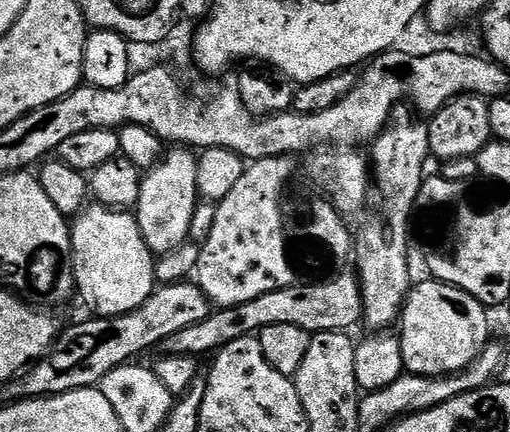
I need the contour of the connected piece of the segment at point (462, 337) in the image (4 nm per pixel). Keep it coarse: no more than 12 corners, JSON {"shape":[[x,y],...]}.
{"shape":[[413,284],[398,322],[411,375],[462,372],[489,344],[479,297]]}

